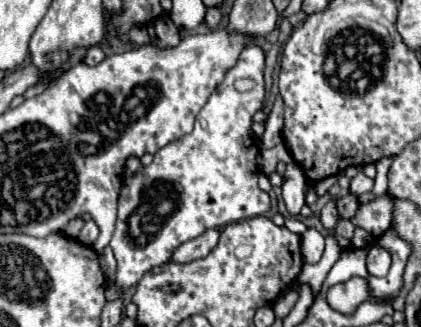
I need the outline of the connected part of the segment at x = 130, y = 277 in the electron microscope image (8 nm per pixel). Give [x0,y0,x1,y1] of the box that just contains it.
[110,44,270,292]

